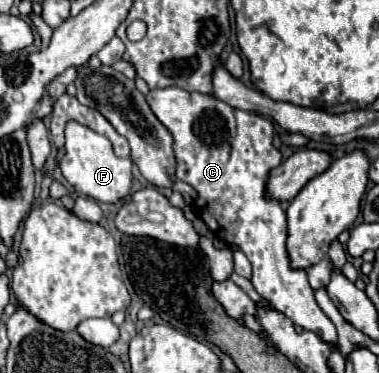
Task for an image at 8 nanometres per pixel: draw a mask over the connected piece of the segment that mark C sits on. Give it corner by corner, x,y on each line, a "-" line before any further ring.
180,87
154,89
146,95
146,101
158,121
172,133
174,137
174,157
176,157
176,177
184,183
192,185
198,193
194,201
196,215
208,225
216,239
226,243
228,247
240,249
248,261
252,263
252,285
254,289
278,311
282,311
292,323
302,325
306,331
314,331
324,341
336,343
336,327
328,319
328,315
318,307
314,293
308,285
306,271
290,269
286,255
286,213
278,201
266,197
268,173
282,163
282,153
272,145
274,125
270,119
252,113
240,111
222,103
220,99
206,97
202,93
188,93

